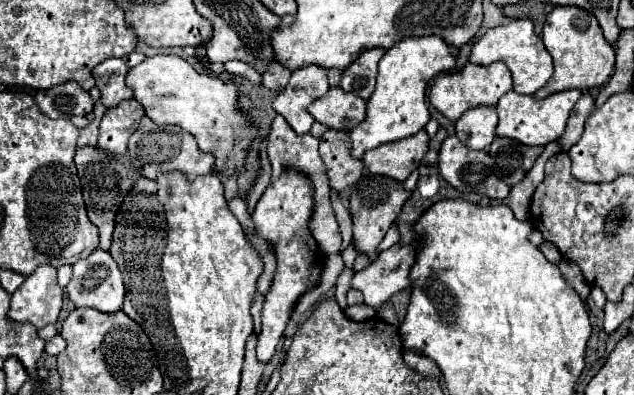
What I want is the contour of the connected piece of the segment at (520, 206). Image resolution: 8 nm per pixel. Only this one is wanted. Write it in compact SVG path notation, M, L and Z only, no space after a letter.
M552 141L545 146L544 151L536 159L536 163L527 175L516 183L506 199L504 199L504 205L508 205L516 219L520 221L526 221L530 216L530 203L532 203L533 193L538 187L538 184L544 179L544 168L546 161L553 155L560 153L560 146L557 141Z

